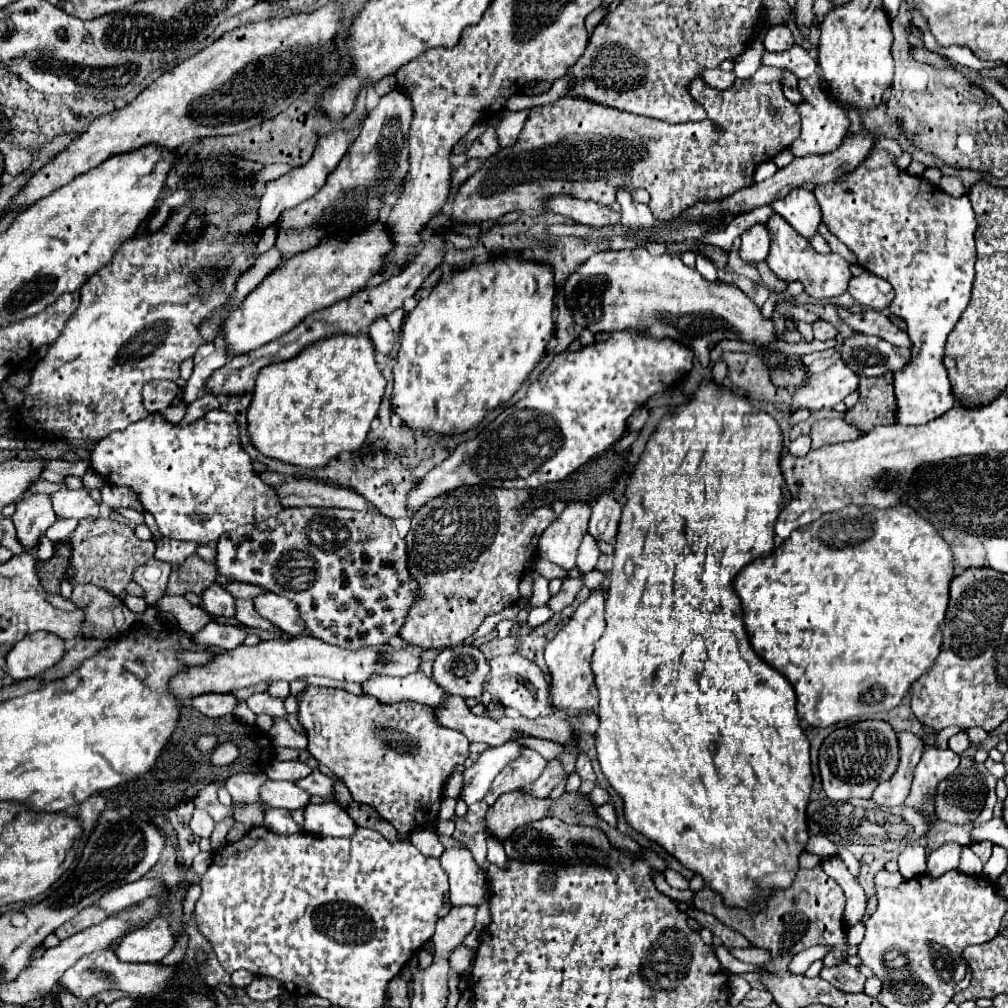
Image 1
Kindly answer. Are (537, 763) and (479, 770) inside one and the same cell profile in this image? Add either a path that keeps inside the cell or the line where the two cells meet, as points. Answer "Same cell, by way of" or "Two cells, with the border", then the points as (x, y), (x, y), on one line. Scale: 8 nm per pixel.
Two cells, with the border (483, 800), (498, 773), (512, 759), (518, 758), (524, 747)

